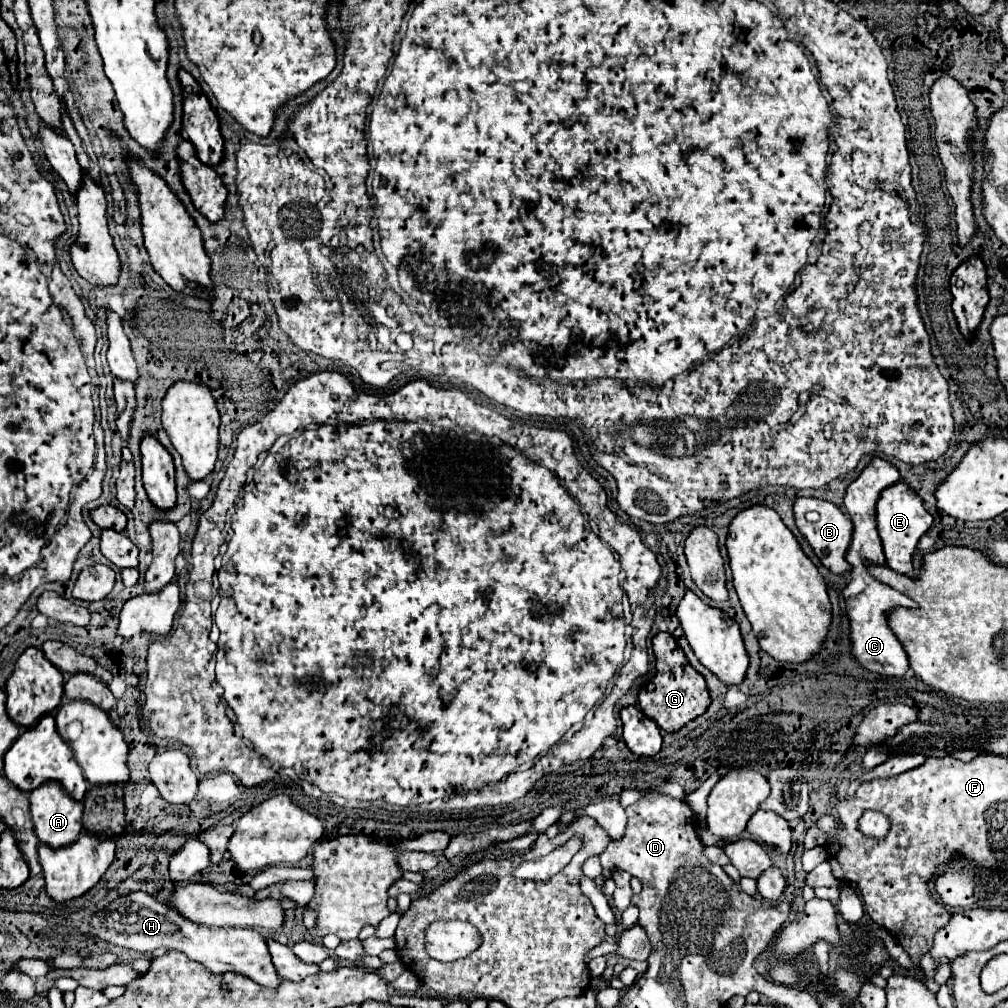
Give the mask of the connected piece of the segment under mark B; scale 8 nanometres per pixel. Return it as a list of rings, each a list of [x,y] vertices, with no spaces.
[[[797,497],[793,509],[795,509],[795,523],[797,523],[801,535],[809,541],[809,545],[813,547],[813,551],[821,559],[821,563],[837,575],[849,571],[851,565],[845,561],[845,553],[847,553],[847,547],[851,543],[853,525],[843,515],[843,511],[837,505],[829,503],[829,501],[813,499],[813,497]]]

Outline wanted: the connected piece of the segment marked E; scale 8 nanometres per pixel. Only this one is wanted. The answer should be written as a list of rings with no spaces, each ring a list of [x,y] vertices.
[[[897,481],[891,487],[887,487],[885,491],[881,491],[881,497],[877,501],[877,527],[879,527],[881,541],[883,541],[887,565],[893,571],[913,577],[911,555],[917,547],[919,537],[929,531],[931,523],[933,523],[933,517],[925,511],[921,497],[905,481]]]

